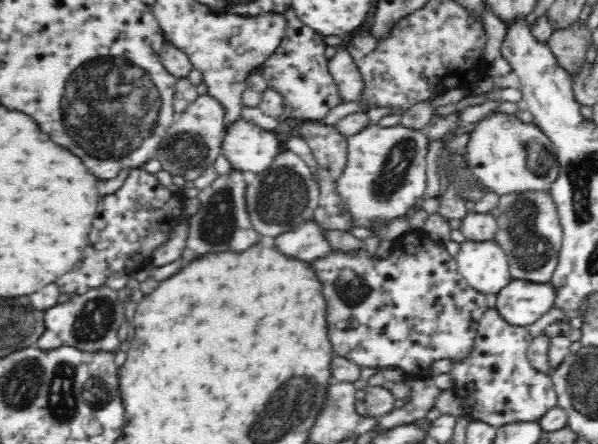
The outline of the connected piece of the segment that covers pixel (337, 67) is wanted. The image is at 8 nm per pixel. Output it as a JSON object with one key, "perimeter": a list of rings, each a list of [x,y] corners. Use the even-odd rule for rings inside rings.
{"perimeter":[[[338,47],[336,55],[328,60],[328,67],[333,80],[338,85],[343,102],[352,102],[363,87],[363,81],[353,57],[346,49]]]}

